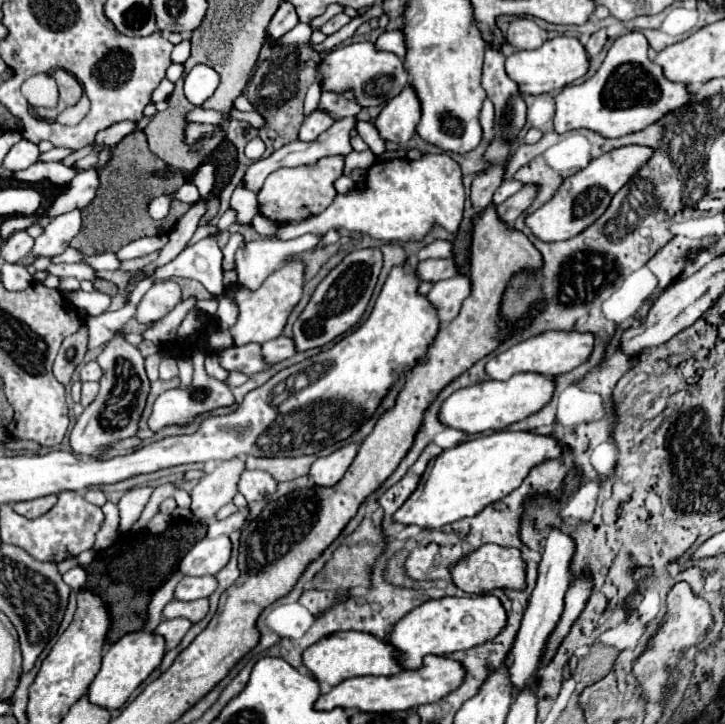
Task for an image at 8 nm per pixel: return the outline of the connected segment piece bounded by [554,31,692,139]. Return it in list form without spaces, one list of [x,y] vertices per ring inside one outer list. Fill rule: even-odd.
[[[640,31],[618,37],[594,77],[580,85],[568,85],[558,93],[554,129],[558,133],[566,133],[584,127],[600,133],[602,137],[614,139],[642,131],[644,127],[660,121],[666,113],[690,103],[692,93],[688,85],[666,79],[662,67],[650,59],[648,51],[648,41]]]

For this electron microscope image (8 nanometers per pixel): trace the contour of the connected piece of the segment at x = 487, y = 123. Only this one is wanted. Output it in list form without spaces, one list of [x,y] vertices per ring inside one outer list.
[[[486,99],[484,105],[482,105],[480,123],[482,123],[482,129],[484,129],[484,137],[490,139],[490,137],[494,135],[494,131],[492,131],[492,123],[494,123],[494,105],[492,105],[490,99]]]

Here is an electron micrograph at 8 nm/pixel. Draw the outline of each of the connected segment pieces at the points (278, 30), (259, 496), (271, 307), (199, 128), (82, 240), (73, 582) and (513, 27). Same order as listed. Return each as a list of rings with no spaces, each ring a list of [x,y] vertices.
[[[284,1],[268,25],[268,35],[282,37],[284,33],[288,33],[296,25],[298,25],[298,15],[296,15],[292,3]]]
[[[244,471],[238,483],[238,491],[246,497],[248,503],[264,501],[266,495],[276,493],[278,481],[264,471]]]
[[[300,261],[286,263],[278,271],[274,271],[260,289],[248,291],[240,285],[232,289],[232,295],[238,303],[240,317],[234,327],[230,327],[230,333],[234,337],[236,345],[246,345],[246,343],[266,343],[270,339],[276,339],[284,333],[286,321],[292,313],[292,309],[298,305],[302,297],[302,285],[304,285],[304,265]]]
[[[188,123],[186,125],[186,141],[194,143],[202,135],[212,135],[216,131],[214,125],[200,125],[200,123]]]
[[[142,131],[126,135],[116,147],[114,157],[108,161],[104,169],[98,171],[100,175],[100,187],[94,201],[82,211],[82,231],[78,237],[72,239],[70,247],[84,253],[84,255],[100,255],[106,251],[118,253],[118,249],[130,241],[136,241],[146,235],[162,235],[162,231],[168,235],[176,221],[190,209],[190,205],[184,205],[176,199],[170,203],[170,213],[166,219],[156,221],[154,231],[154,219],[148,217],[148,203],[160,195],[172,195],[182,185],[182,175],[158,175],[160,169],[164,169],[166,163],[162,163],[152,151],[148,149],[146,135]]]
[[[78,565],[78,567],[74,567],[74,569],[70,569],[70,571],[66,571],[64,575],[64,581],[74,589],[74,591],[78,591],[84,583],[86,583],[86,571]]]
[[[518,17],[510,23],[506,31],[506,39],[516,49],[534,49],[544,43],[546,31],[542,31],[532,19]]]

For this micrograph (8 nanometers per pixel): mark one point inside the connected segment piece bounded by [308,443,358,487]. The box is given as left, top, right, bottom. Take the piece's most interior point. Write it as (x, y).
(325, 471)

